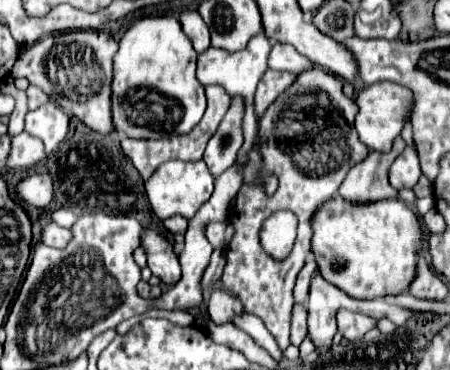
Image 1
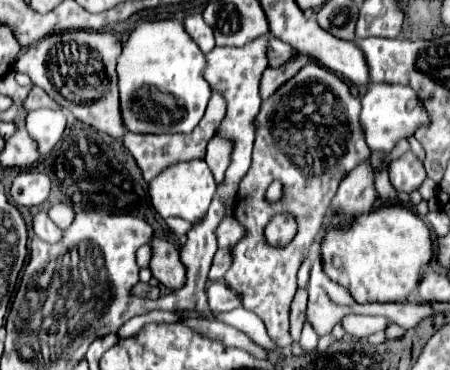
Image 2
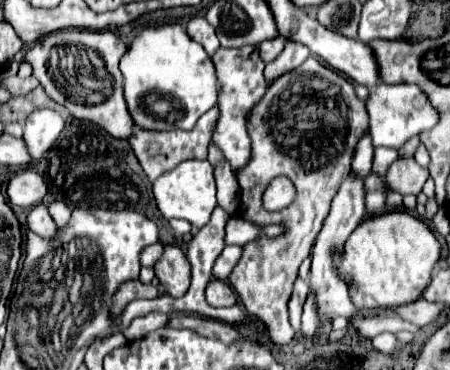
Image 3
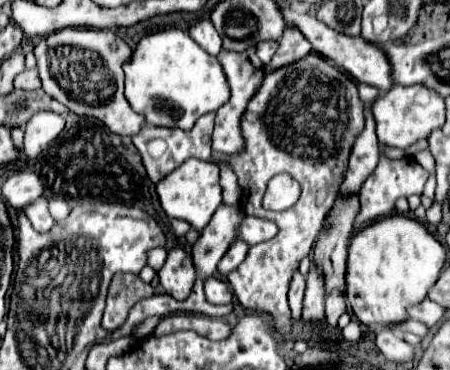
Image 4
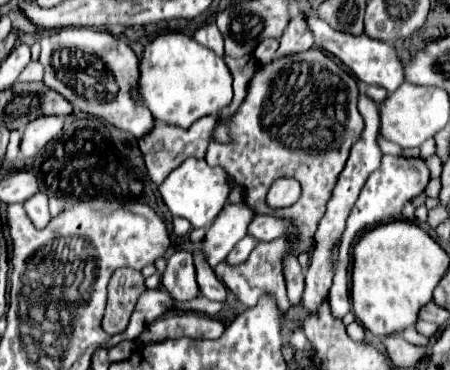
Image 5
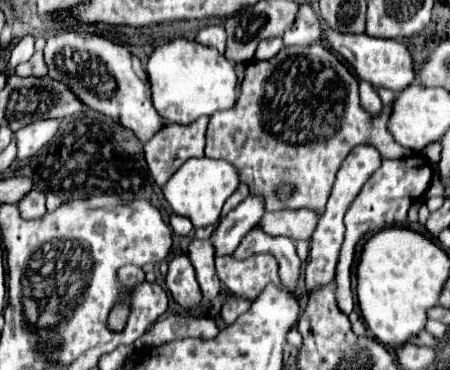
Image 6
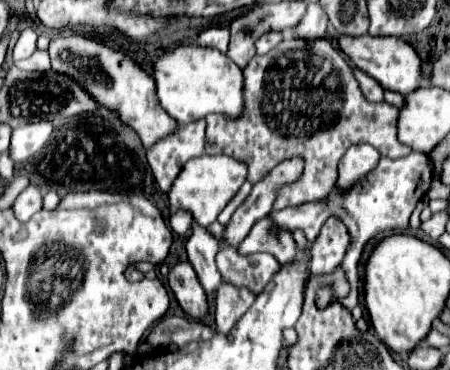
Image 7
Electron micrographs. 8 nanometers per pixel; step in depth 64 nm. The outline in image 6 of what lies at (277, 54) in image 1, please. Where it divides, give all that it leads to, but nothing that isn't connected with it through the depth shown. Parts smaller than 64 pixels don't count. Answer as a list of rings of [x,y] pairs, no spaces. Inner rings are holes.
[[[268,38],[268,40],[262,40],[258,44],[258,50],[256,50],[256,58],[258,60],[268,60],[272,58],[280,48],[282,48],[282,38]]]

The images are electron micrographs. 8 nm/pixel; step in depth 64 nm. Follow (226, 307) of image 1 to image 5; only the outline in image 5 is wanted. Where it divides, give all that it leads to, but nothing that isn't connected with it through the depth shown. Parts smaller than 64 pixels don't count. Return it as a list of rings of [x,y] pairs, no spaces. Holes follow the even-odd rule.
[[[194,250],[194,266],[196,266],[196,274],[198,274],[198,286],[200,292],[208,298],[208,300],[216,300],[216,302],[224,302],[226,300],[226,288],[224,284],[216,278],[212,266],[208,264],[206,256],[202,250]]]

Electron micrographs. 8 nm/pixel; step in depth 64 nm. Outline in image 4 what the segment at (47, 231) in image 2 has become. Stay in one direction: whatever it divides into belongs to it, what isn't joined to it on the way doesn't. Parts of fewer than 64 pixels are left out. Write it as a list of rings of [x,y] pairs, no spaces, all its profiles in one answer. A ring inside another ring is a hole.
[[[40,196],[32,204],[28,204],[24,208],[24,214],[30,218],[34,230],[38,230],[38,232],[46,232],[54,224],[54,220],[52,220],[52,216],[48,212],[48,200],[44,196]]]

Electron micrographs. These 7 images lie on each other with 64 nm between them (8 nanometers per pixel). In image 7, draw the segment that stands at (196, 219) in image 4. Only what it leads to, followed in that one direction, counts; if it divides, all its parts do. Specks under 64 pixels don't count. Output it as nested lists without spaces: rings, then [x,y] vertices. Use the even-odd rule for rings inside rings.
[[[200,156],[196,160],[188,160],[188,164],[182,168],[180,176],[174,180],[168,198],[170,206],[174,210],[188,210],[192,212],[194,220],[202,226],[210,226],[218,214],[224,210],[224,206],[236,196],[240,186],[244,184],[248,174],[248,168],[244,162],[232,158],[232,156]]]

